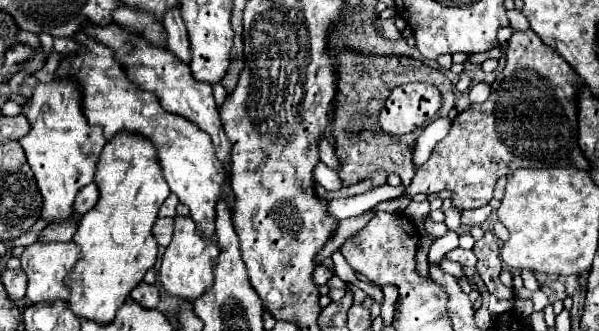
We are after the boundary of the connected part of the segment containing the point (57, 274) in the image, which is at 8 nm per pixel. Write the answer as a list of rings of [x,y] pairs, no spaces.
[[[33,243],[25,249],[21,255],[21,269],[27,275],[27,301],[29,303],[43,303],[43,301],[55,301],[55,299],[69,299],[69,287],[65,285],[65,279],[73,271],[75,263],[79,259],[79,247],[75,243]]]

